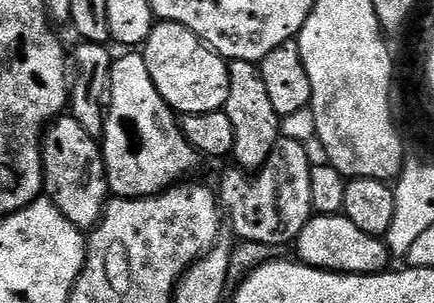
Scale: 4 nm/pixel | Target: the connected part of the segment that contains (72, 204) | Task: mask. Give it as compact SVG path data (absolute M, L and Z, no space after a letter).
M70 114L56 116L47 125L47 130L43 134L43 192L46 199L50 200L53 206L57 206L57 210L61 210L61 214L65 214L65 218L69 218L73 226L81 230L94 228L103 217L103 209L107 207L109 189L100 141L96 137L85 134L81 122L77 122Z

